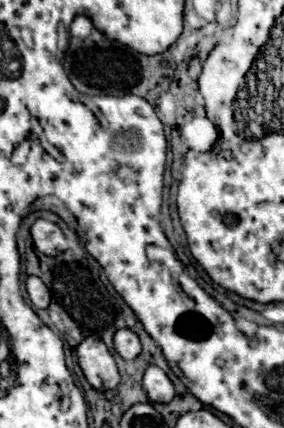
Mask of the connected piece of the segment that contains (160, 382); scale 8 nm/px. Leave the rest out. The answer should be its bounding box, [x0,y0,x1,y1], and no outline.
[142,365,174,403]

